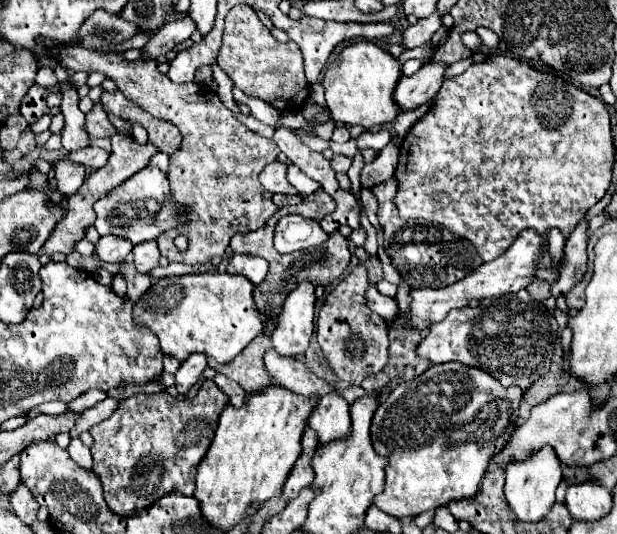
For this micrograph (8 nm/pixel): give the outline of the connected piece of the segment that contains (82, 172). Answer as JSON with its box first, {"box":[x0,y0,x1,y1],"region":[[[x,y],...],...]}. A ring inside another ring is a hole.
{"box":[56,161,86,197],"region":[[[58,161],[56,163],[56,185],[58,185],[58,191],[64,193],[66,197],[76,193],[80,189],[80,185],[84,183],[86,179],[86,167],[84,165],[76,165],[76,163],[64,163],[64,161]]]}

